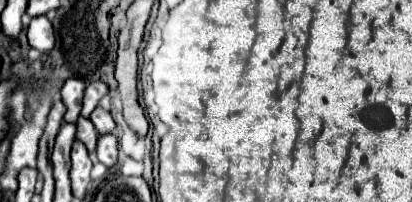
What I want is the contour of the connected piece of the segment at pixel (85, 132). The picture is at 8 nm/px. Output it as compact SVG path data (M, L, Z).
M79 117L79 121L77 121L77 139L87 147L89 155L95 159L95 145L97 145L99 133L97 133L95 125L85 117Z

